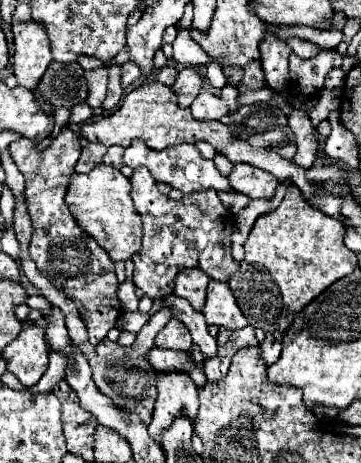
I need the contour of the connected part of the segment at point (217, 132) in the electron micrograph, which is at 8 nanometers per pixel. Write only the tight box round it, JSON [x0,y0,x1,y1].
[81,81,341,221]

